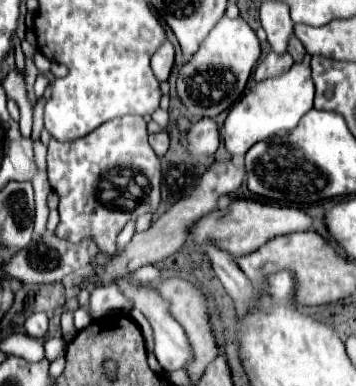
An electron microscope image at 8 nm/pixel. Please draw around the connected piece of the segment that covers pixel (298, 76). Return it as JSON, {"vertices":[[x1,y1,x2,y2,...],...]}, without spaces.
{"vertices":[[309,55,303,63,293,63,293,67,275,79,265,79,247,91,239,103,235,103,223,125,223,141,231,155,245,155,257,141,263,141,275,133,291,131,299,119,313,107,315,85,311,79]]}

